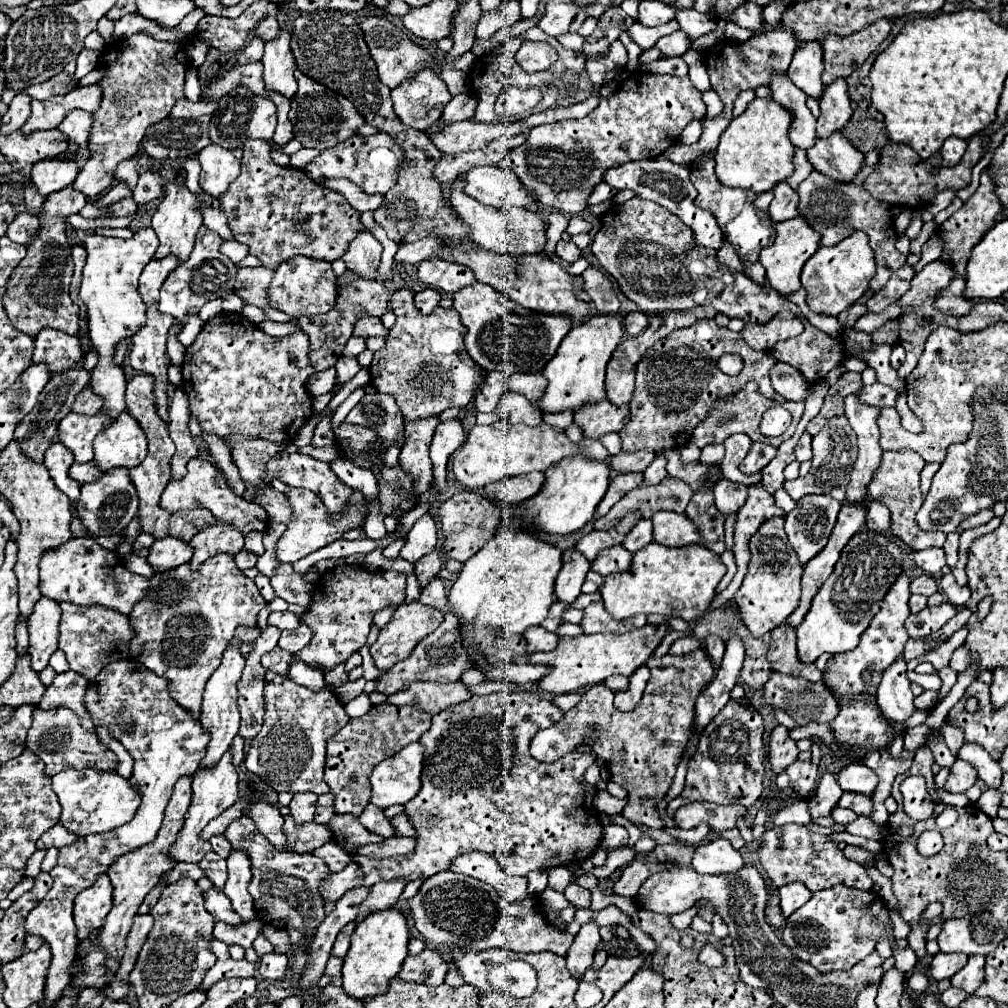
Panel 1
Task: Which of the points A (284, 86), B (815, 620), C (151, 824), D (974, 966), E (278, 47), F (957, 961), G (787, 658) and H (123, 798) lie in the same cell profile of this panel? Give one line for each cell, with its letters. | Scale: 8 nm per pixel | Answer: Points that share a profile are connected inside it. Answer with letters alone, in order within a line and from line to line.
A E
B
C
D
F
G
H

